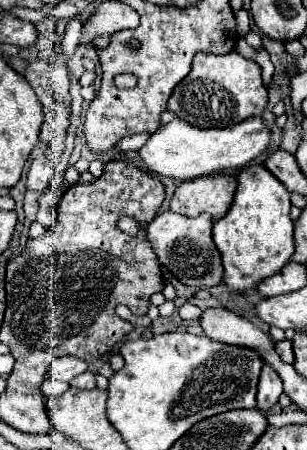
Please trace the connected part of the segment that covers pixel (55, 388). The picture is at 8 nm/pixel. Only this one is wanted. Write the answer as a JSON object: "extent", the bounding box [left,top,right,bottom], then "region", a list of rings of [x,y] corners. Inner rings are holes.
{"extent":[41,377,69,397],"region":[[[45,377],[43,385],[41,385],[41,391],[43,391],[43,395],[47,395],[47,397],[49,397],[49,395],[63,393],[67,387],[69,387],[67,383],[61,383],[61,381],[55,381],[55,379],[51,379],[51,377]]]}

